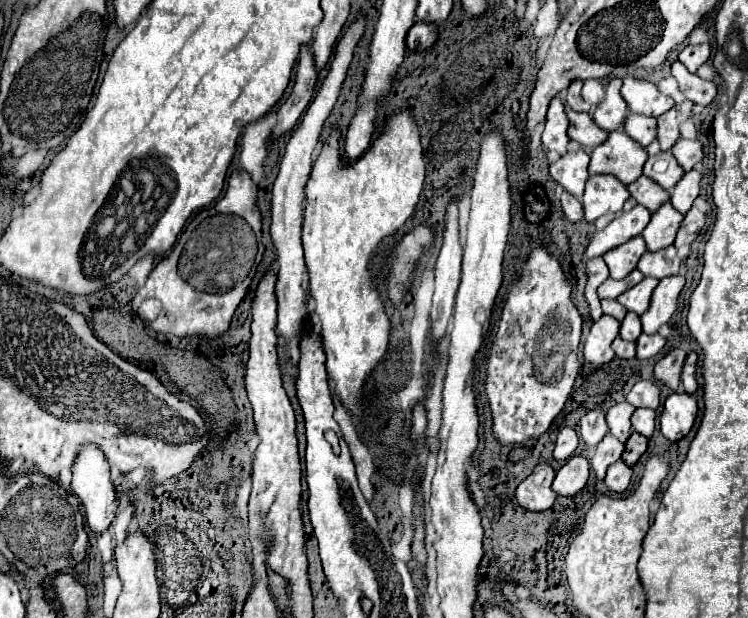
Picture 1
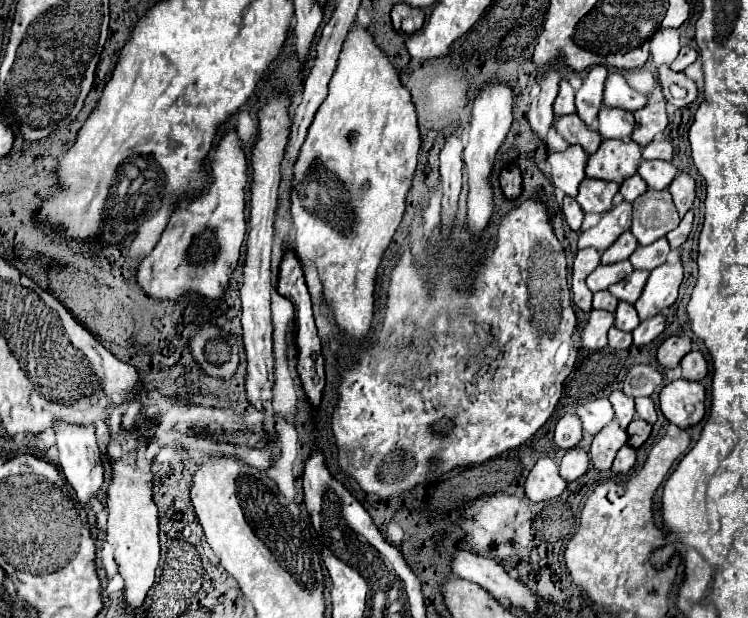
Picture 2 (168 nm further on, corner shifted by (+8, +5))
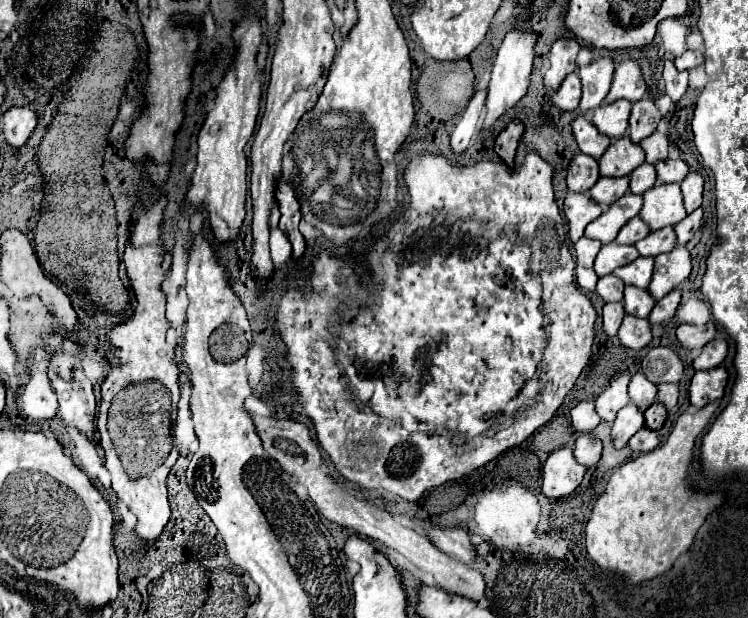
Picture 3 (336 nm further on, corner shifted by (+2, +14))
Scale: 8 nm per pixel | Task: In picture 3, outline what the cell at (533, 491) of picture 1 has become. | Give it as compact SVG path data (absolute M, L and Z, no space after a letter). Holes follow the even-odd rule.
M562 447L550 453L542 467L542 495L556 499L570 495L582 481L586 467L576 463L572 447Z

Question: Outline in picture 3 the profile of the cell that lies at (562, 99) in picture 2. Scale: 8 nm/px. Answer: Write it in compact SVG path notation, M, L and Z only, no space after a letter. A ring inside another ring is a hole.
M578 73L566 75L560 89L554 93L554 105L560 111L576 111L580 105L580 77Z

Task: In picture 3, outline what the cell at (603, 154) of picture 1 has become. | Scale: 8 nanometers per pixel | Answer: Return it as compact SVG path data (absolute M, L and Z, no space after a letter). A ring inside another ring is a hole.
M628 135L612 141L610 147L606 149L606 153L598 159L600 175L604 175L604 177L630 175L642 163L644 163L642 147L632 143Z

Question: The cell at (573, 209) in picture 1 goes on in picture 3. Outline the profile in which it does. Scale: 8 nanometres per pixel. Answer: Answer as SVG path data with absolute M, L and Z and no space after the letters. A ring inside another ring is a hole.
M568 191L564 199L564 217L568 223L568 235L572 241L578 241L584 235L584 229L590 221L598 219L602 209L596 201L592 201L586 193Z

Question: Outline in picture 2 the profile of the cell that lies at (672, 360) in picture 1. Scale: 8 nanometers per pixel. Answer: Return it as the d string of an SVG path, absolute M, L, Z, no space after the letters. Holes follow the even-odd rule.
M670 336L658 348L658 364L664 368L676 368L680 360L692 350L692 340L688 336Z

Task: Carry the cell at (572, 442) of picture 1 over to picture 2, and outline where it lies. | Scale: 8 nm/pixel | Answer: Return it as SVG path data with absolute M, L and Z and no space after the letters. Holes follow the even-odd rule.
M566 414L556 424L554 444L558 448L570 450L570 448L574 448L582 440L582 434L584 434L584 430L582 430L582 424L580 424L580 418L576 414Z

